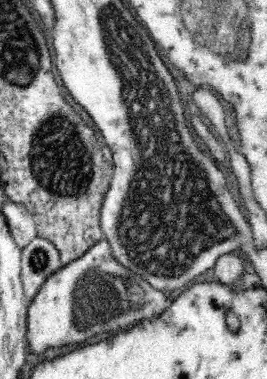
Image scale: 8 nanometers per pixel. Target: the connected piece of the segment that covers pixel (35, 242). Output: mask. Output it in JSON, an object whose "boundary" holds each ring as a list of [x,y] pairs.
{"boundary":[[[34,237],[28,245],[21,248],[20,279],[27,299],[31,300],[47,277],[61,268],[60,254],[50,241]]]}

